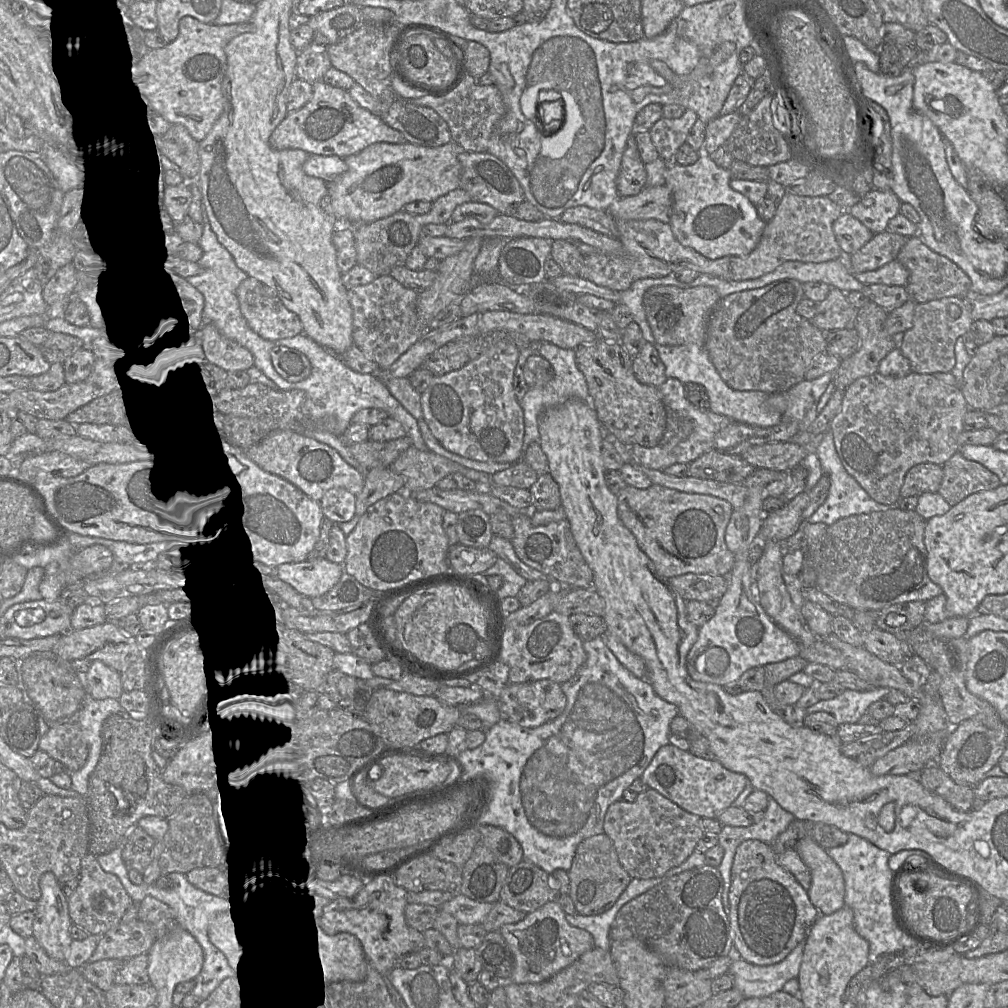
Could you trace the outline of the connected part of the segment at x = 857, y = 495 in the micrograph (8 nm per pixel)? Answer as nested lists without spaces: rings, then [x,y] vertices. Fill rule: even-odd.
[[[827,431],[824,434],[815,453],[820,461],[823,473],[829,477],[830,488],[824,503],[805,521],[806,523],[824,523],[830,526],[838,520],[852,515],[899,509],[899,504],[897,502],[884,505],[874,501],[860,484],[845,470],[837,455],[831,431]]]

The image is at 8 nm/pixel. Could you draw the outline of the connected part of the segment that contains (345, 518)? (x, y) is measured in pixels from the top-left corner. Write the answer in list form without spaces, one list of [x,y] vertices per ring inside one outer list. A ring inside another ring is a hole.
[[[344,488],[328,490],[319,501],[324,517],[334,524],[348,522],[355,515],[356,495]]]

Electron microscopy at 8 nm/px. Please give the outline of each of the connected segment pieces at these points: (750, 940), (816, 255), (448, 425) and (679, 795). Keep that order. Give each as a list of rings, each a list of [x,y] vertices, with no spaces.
[[[745,840],[737,847],[731,870],[729,904],[733,945],[741,959],[759,966],[784,960],[805,940],[820,916],[809,899],[808,891],[777,863],[772,844],[760,840]]]
[[[787,190],[774,217],[766,224],[758,246],[747,256],[730,257],[730,279],[756,279],[789,260],[819,263],[842,258],[844,254],[836,240],[833,223],[843,212],[828,196],[799,196]]]
[[[495,342],[458,370],[434,377],[421,394],[423,418],[446,450],[481,462],[523,460],[524,415],[513,390],[513,375],[520,349],[510,342]]]
[[[671,744],[661,747],[645,769],[641,779],[682,809],[701,818],[717,818],[730,807],[750,780],[726,769],[718,760],[699,758]]]

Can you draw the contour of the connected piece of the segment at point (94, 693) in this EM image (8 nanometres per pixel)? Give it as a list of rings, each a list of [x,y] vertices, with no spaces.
[[[100,660],[91,662],[88,672],[83,676],[85,693],[100,700],[119,699],[124,692],[121,673]]]

